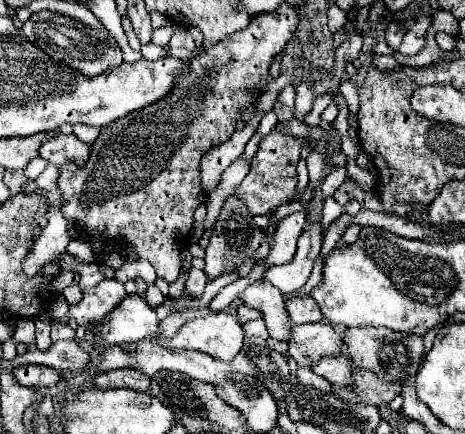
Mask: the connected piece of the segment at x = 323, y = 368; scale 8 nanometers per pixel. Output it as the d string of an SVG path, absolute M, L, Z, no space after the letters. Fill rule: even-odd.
M344 354L340 356L324 356L320 358L320 362L316 362L312 366L312 370L326 378L332 384L340 384L340 386L352 386L352 366L348 368L348 358Z

